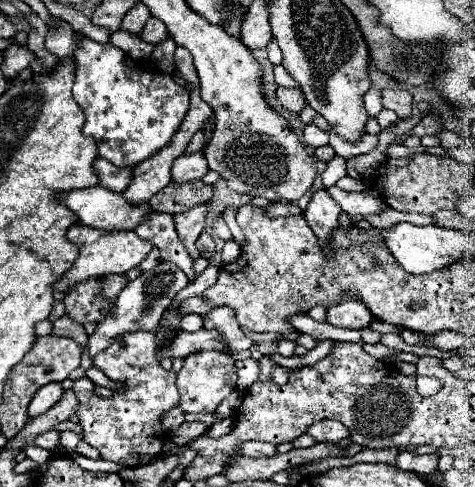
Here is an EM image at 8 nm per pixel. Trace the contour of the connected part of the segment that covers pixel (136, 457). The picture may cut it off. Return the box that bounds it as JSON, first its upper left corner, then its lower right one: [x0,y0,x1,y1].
[73,310,183,468]

